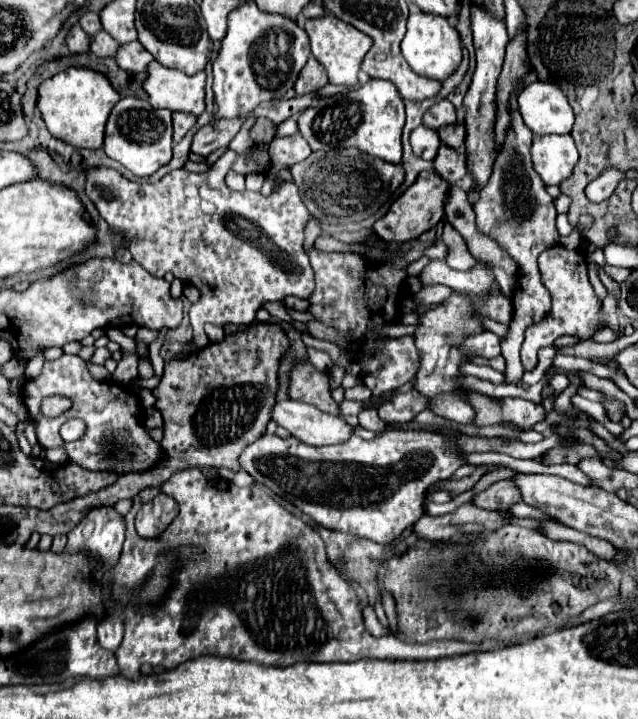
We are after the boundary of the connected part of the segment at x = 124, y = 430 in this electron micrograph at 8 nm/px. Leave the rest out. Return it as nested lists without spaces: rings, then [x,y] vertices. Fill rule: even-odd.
[[[62,356],[52,362],[44,362],[44,370],[36,380],[24,384],[24,404],[38,424],[38,442],[42,448],[64,446],[68,450],[70,462],[82,464],[90,470],[114,470],[118,474],[126,472],[144,472],[158,464],[164,458],[164,452],[158,442],[154,442],[142,426],[140,420],[140,402],[130,386],[118,382],[100,382],[94,380],[86,368],[86,362],[80,356]],[[48,396],[66,396],[72,400],[72,408],[58,418],[46,418],[40,412],[40,402]],[[80,418],[86,422],[88,432],[76,442],[64,442],[60,438],[60,426],[70,420]]]

